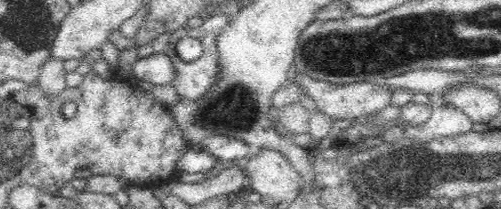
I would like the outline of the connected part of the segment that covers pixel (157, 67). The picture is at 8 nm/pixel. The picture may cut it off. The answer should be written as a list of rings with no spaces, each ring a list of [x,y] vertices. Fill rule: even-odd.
[[[164,52],[140,58],[131,66],[137,81],[152,82],[154,85],[170,85],[175,78],[175,68]]]

